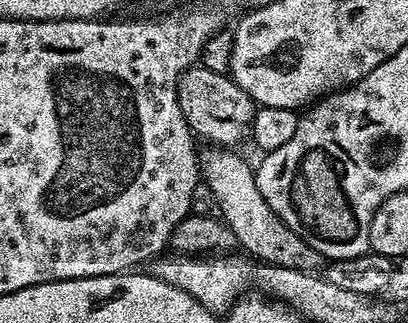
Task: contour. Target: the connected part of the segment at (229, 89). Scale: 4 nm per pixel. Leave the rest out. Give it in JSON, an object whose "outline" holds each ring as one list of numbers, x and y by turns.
{"outline":[[193,66,186,69,180,75,180,81,178,82,178,102,188,127,192,129,193,133,201,141,203,141,202,139,212,140,208,142,222,148,232,148,233,146,240,146,236,144,242,143,249,135,252,127,254,101,232,81,231,75,215,72,214,70,206,70,202,66]]}

